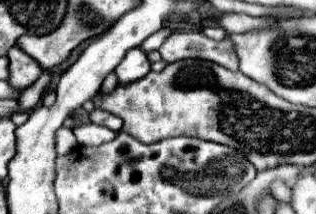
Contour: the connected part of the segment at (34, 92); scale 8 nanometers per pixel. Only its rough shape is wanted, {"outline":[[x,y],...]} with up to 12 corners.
{"outline":[[43,74],[31,88],[17,98],[21,108],[30,109],[49,86]]}

